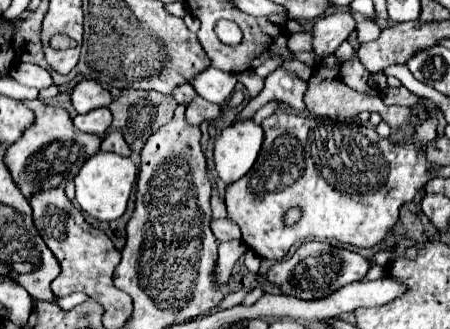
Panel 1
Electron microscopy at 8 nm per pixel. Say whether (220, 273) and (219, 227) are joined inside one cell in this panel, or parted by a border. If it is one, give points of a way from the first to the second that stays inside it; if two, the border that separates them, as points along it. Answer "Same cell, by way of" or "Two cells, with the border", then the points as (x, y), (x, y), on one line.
Two cells, with the border (219, 243), (241, 240)

